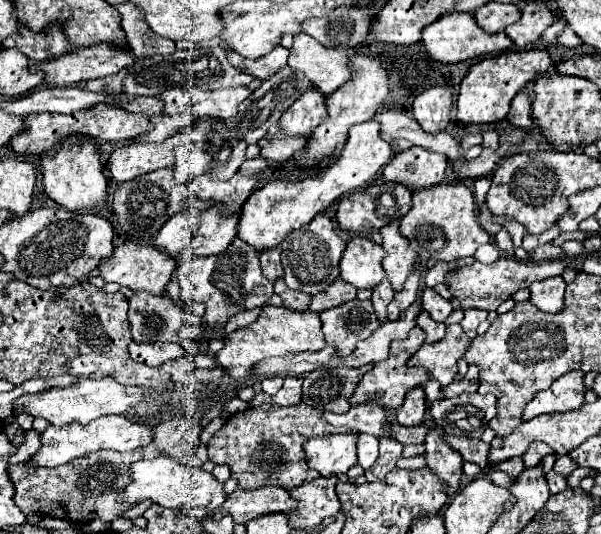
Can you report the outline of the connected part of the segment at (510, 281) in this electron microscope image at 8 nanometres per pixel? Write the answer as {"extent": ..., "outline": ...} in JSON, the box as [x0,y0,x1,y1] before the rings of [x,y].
{"extent":[447,257,569,311],"outline":[[[499,257],[491,265],[483,265],[475,261],[469,267],[457,269],[455,275],[447,275],[447,287],[453,293],[455,299],[459,299],[461,309],[475,307],[475,309],[485,309],[485,311],[495,311],[503,301],[507,301],[517,289],[529,287],[533,281],[541,281],[547,277],[563,275],[563,271],[569,267],[567,259],[553,259],[553,261],[543,261],[543,263],[533,263],[533,261],[519,261],[511,257]]]}

